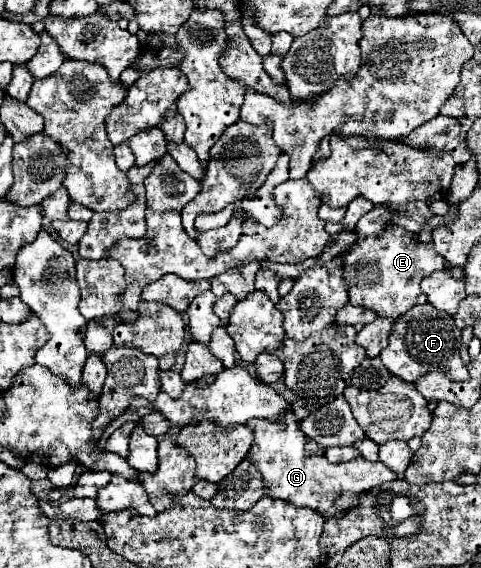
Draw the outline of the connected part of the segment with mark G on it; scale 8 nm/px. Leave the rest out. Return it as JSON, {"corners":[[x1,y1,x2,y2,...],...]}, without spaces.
{"corners":[[290,407,274,421,250,419,246,427,254,431,254,445,250,449,250,457,264,479,264,495,270,499,290,501,298,507,312,507,314,511,324,515,324,519,344,515,346,511,358,507,360,493,368,493,372,487,398,479,394,471,390,471,380,461,370,463,358,457,348,463,330,463,324,453,306,451,306,437,298,429,298,419]]}

